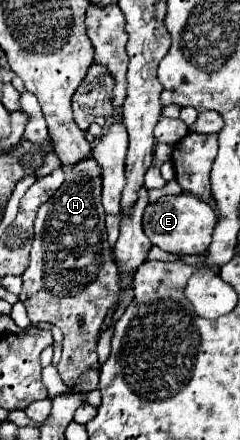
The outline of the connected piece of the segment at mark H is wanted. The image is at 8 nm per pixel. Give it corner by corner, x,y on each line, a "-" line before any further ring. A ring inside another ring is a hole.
93,157
83,159
81,163
75,163
71,169
67,169
63,185
47,203
39,207
35,219
35,239
31,247
31,263
21,279
23,291
19,299
25,303
31,323
37,325
41,321
49,321
63,331
63,353
61,361
57,363
57,371
63,383
71,391
81,393
99,389
99,359
95,345
109,309
119,301
121,277
107,243
105,211
101,207
101,167

